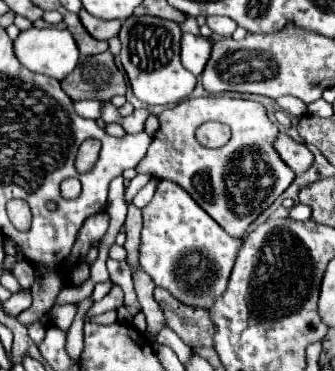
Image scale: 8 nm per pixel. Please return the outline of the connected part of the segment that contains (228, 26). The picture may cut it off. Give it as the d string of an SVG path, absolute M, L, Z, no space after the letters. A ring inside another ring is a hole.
M208 16L206 24L218 36L232 36L232 32L236 30L236 24L230 18L222 18L222 16Z

